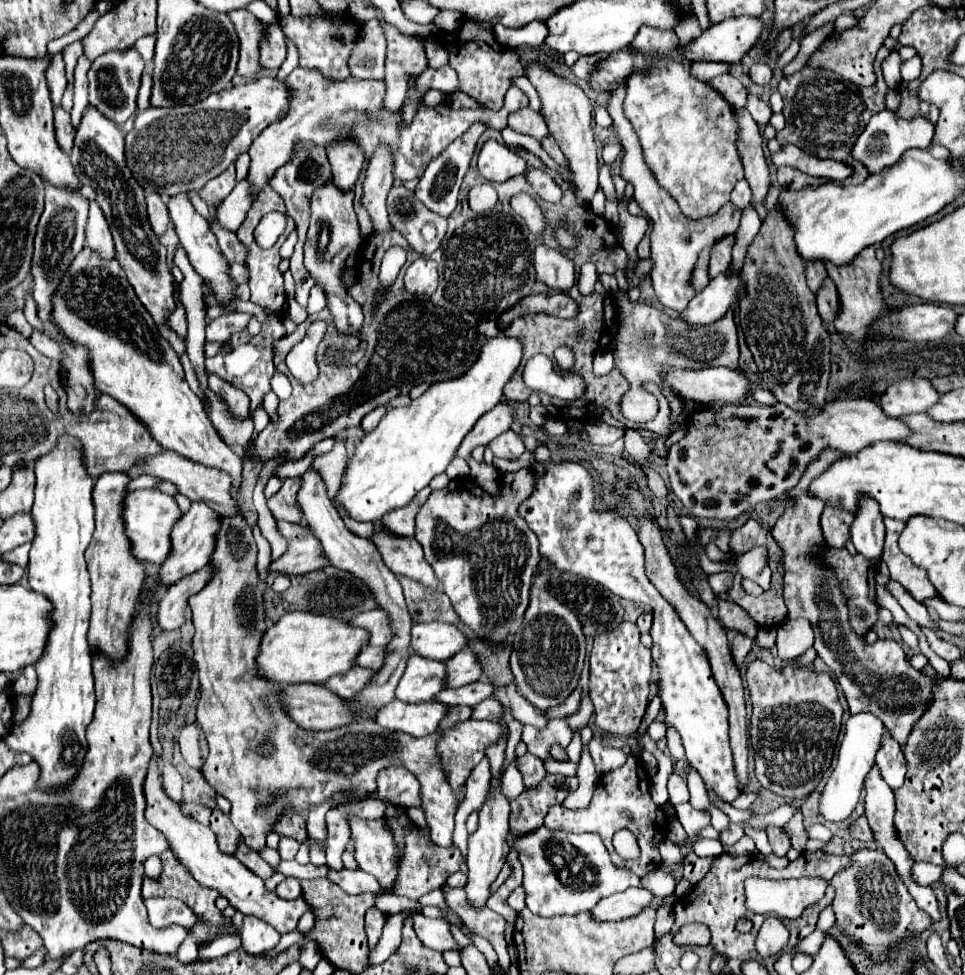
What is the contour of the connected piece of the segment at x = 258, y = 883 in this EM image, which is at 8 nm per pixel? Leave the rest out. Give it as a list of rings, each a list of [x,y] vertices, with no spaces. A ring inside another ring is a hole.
[[[155,756],[151,760],[151,766],[149,766],[149,774],[147,774],[147,780],[145,780],[145,798],[147,798],[147,810],[145,810],[145,818],[159,830],[167,836],[169,844],[171,844],[171,850],[173,854],[187,866],[187,870],[207,888],[215,888],[221,896],[225,896],[229,900],[231,906],[235,906],[239,912],[243,914],[251,914],[251,916],[257,916],[265,922],[269,922],[279,934],[285,934],[285,932],[291,932],[297,928],[299,918],[310,909],[307,902],[302,896],[294,900],[285,900],[279,898],[275,892],[269,892],[263,884],[263,880],[259,876],[255,876],[247,866],[243,866],[235,856],[229,856],[229,854],[223,854],[217,846],[217,840],[215,840],[215,834],[195,822],[193,818],[187,818],[183,812],[181,812],[181,806],[173,800],[169,800],[161,788],[161,782],[159,782],[159,772],[157,772],[157,762],[155,762]]]

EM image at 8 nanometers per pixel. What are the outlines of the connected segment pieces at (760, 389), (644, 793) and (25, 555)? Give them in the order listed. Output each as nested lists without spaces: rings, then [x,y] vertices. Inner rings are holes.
[[[757,382],[757,392],[753,394],[753,398],[759,402],[759,404],[765,404],[765,406],[775,406],[777,404],[777,398],[771,394],[771,392],[765,392],[765,386]]]
[[[633,754],[627,756],[627,762],[621,768],[611,770],[611,772],[607,772],[599,778],[597,788],[595,788],[593,798],[591,798],[591,804],[587,808],[567,810],[563,806],[553,806],[547,812],[547,818],[545,818],[547,828],[559,828],[559,830],[567,830],[567,832],[595,832],[595,834],[599,834],[608,852],[613,856],[615,866],[629,868],[637,876],[643,876],[643,874],[657,870],[661,866],[661,856],[659,856],[657,844],[663,840],[665,822],[667,822],[667,816],[665,816],[663,808],[657,806],[651,800],[649,776],[645,772],[645,766]],[[621,828],[629,828],[639,838],[639,846],[641,846],[641,858],[639,860],[621,862],[614,847],[611,846],[611,836]]]
[[[27,542],[27,544],[23,544],[23,546],[19,546],[19,548],[3,554],[3,560],[15,562],[15,564],[19,564],[19,566],[25,568],[27,566],[27,560],[29,560],[29,550],[31,550],[31,544]]]

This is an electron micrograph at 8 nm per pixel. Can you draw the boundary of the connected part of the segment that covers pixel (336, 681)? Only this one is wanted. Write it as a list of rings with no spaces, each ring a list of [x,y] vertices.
[[[355,666],[355,670],[349,670],[347,674],[329,678],[325,686],[341,698],[355,698],[355,694],[359,694],[359,690],[363,690],[363,686],[367,686],[375,674],[375,670],[363,670],[361,666]]]

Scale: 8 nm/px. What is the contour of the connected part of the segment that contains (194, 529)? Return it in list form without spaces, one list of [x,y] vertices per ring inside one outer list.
[[[191,502],[191,510],[181,516],[181,520],[175,524],[171,532],[173,552],[161,566],[161,572],[159,572],[161,584],[175,584],[183,576],[201,570],[211,560],[211,554],[215,552],[215,534],[219,532],[221,520],[223,518],[215,514],[215,510],[211,510],[211,506],[207,506],[205,502]]]

